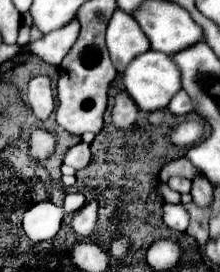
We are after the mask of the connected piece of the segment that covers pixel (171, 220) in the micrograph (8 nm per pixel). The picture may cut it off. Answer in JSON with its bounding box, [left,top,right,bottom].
[163,204,189,232]

